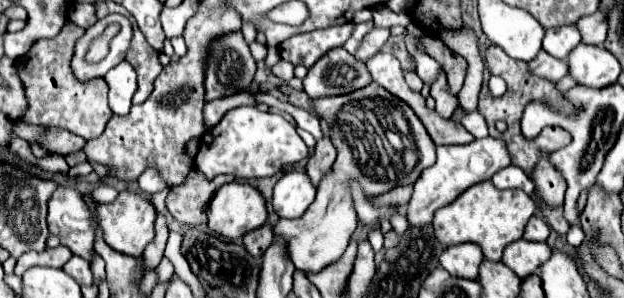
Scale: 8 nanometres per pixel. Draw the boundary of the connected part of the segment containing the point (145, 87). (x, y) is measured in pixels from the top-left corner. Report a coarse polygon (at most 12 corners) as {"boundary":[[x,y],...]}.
{"boundary":[[136,22],[126,60],[138,74],[132,104],[148,100],[162,72],[158,52],[146,44]]}

